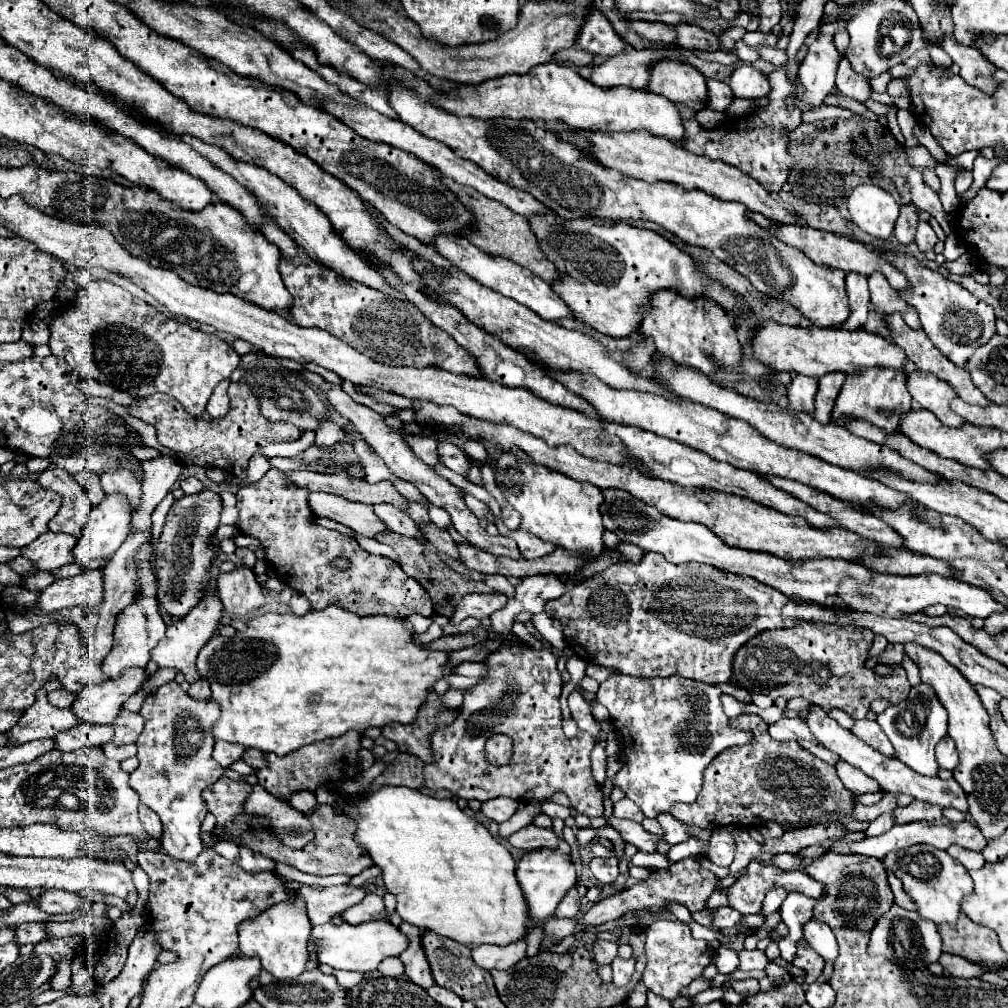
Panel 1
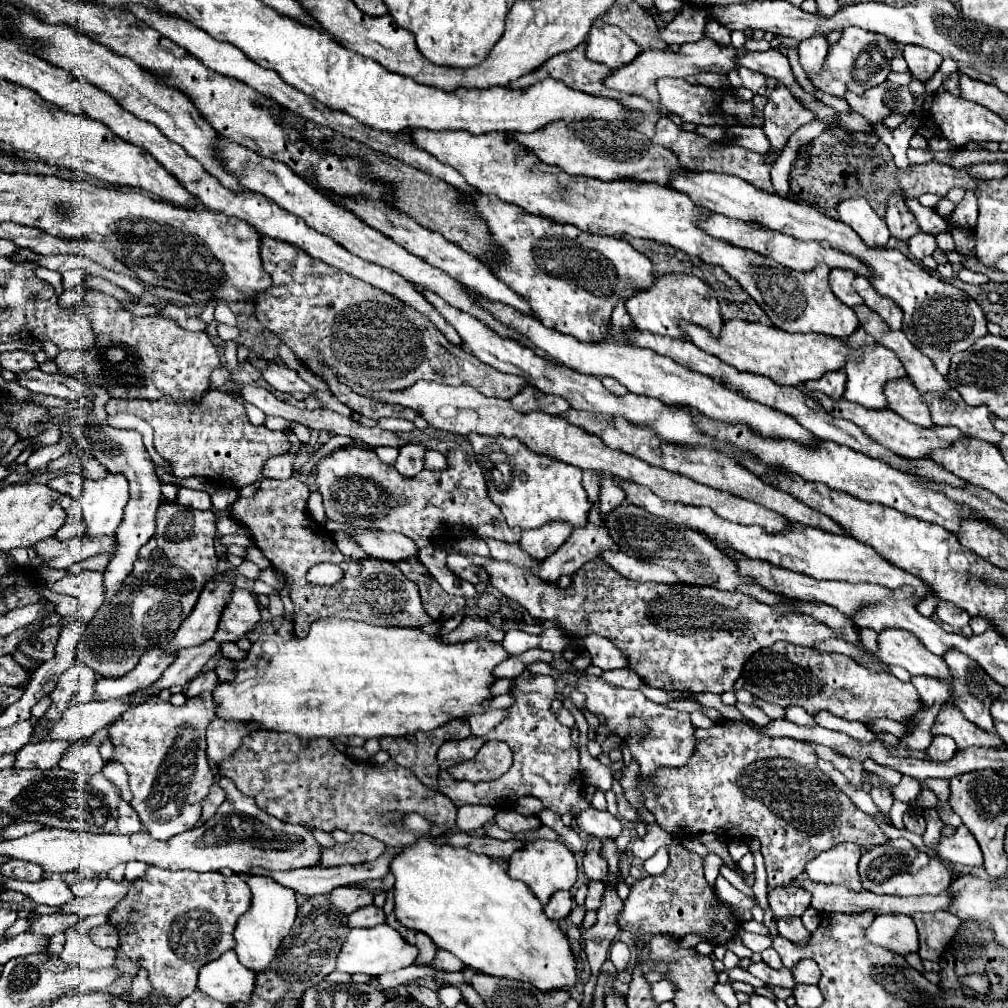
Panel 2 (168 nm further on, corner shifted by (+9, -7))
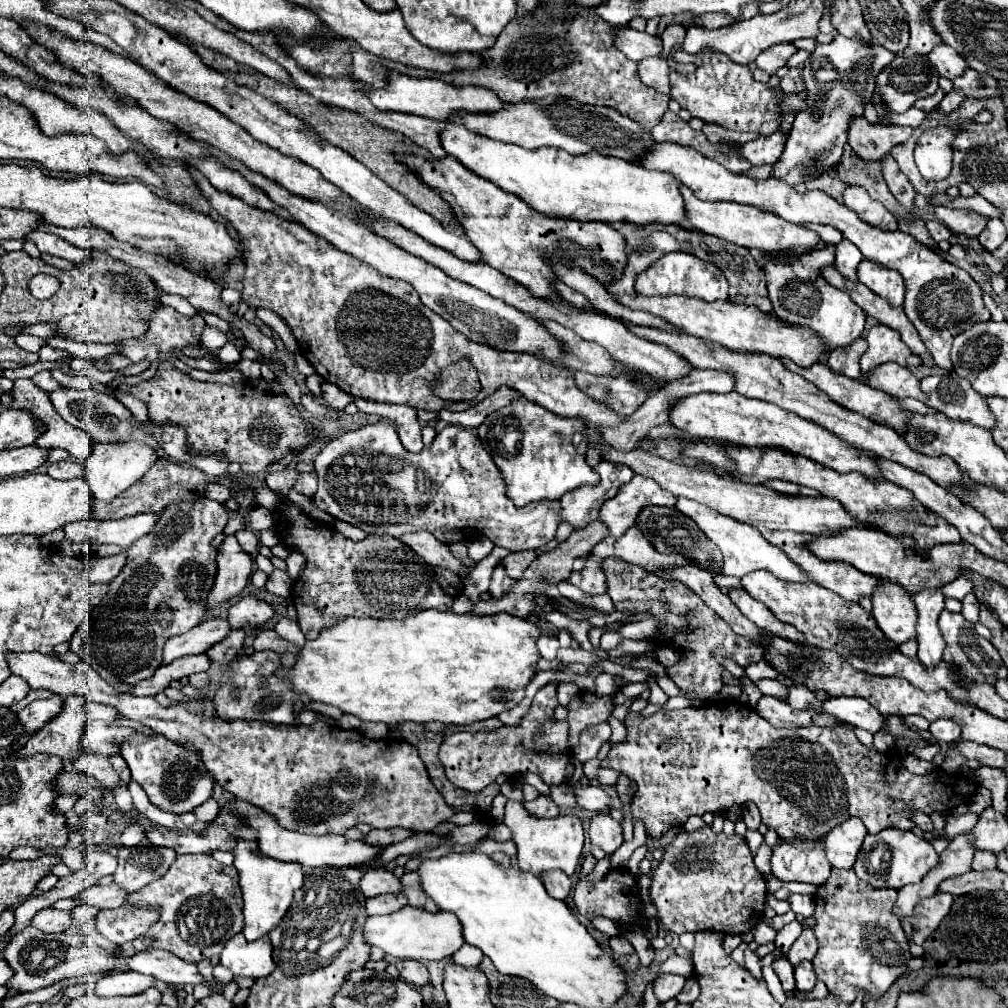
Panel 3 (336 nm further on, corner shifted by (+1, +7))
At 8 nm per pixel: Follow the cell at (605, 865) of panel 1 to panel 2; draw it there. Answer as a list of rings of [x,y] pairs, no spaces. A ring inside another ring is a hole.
[[[588,841],[586,843],[586,855],[584,855],[584,873],[590,881],[602,881],[608,875],[608,865],[600,857],[600,841]]]

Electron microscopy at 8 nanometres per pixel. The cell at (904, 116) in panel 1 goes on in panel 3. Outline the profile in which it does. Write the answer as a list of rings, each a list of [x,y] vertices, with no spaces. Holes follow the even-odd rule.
[[[936,205],[934,213],[940,221],[944,221],[948,225],[948,229],[952,229],[952,233],[966,235],[966,237],[978,237],[988,223],[988,217],[982,217],[980,213],[950,209],[950,207],[942,207],[942,205]]]

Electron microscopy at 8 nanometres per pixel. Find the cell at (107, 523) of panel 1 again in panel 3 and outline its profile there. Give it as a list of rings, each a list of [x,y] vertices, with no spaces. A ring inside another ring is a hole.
[[[126,441],[126,443],[98,443],[94,445],[90,457],[86,459],[86,475],[90,481],[90,487],[94,491],[94,497],[100,501],[112,501],[118,493],[132,487],[142,475],[154,465],[158,459],[158,453],[154,447],[140,443],[140,441]]]

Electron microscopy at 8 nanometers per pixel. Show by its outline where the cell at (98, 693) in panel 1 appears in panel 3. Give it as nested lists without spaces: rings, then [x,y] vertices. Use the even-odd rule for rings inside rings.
[[[220,617],[206,619],[200,625],[196,625],[194,629],[190,629],[188,633],[170,637],[170,641],[166,641],[164,663],[170,663],[170,661],[174,661],[178,657],[186,657],[186,655],[206,653],[212,645],[222,641],[228,633],[230,633],[230,623],[226,619],[220,619]]]

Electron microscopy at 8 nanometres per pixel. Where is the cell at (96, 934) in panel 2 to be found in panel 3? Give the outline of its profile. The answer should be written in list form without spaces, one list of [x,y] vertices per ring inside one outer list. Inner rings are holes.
[[[122,905],[118,909],[104,909],[96,918],[98,932],[114,945],[122,947],[128,941],[134,941],[146,933],[158,921],[158,907],[138,907]]]

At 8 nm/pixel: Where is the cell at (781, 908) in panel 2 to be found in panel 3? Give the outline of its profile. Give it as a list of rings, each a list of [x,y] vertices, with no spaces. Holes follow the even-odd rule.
[[[780,839],[772,851],[772,875],[780,881],[800,881],[818,887],[830,877],[832,865],[826,859],[822,839]]]

